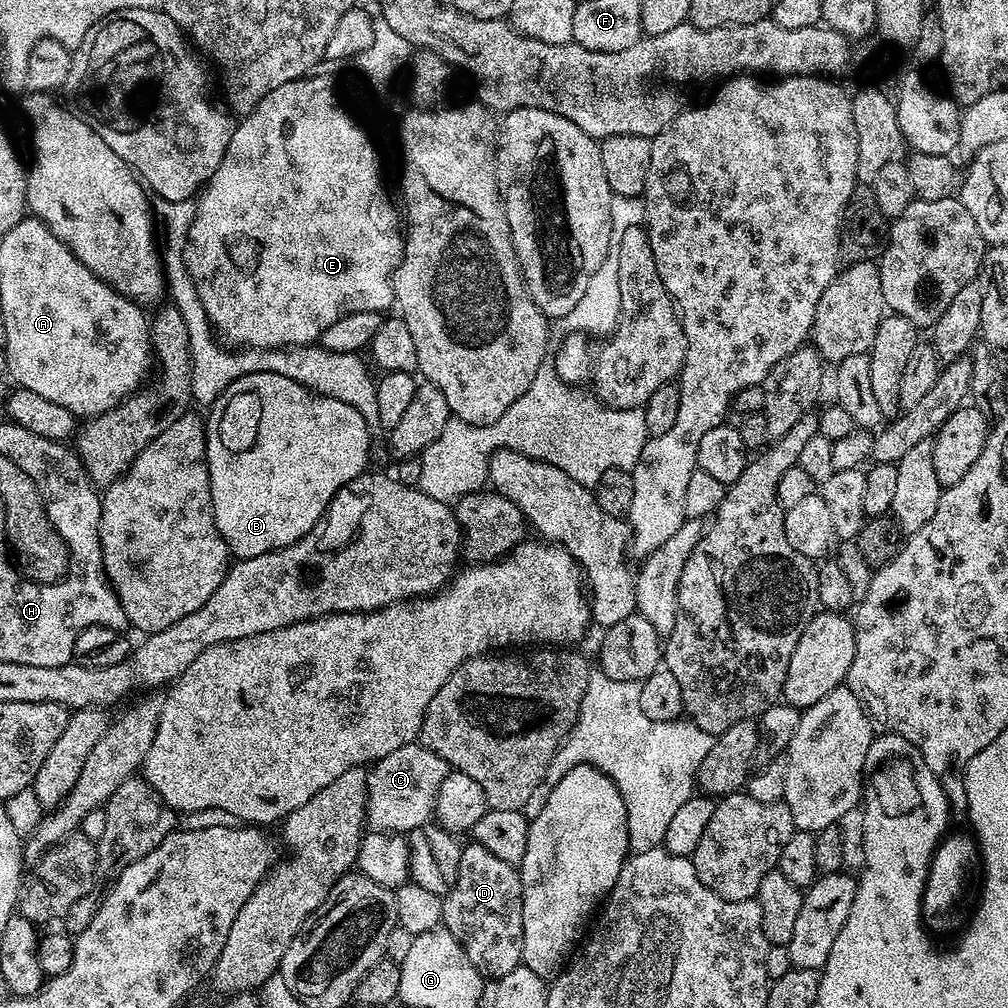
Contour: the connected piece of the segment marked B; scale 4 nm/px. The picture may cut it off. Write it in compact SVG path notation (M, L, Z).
M265 372L246 374L242 378L238 378L238 382L230 382L230 386L226 386L226 390L222 390L222 394L211 404L207 412L204 433L208 447L208 477L210 478L214 522L226 542L229 553L239 560L258 558L258 554L273 552L298 542L298 538L302 538L305 531L311 528L315 521L322 518L322 514L328 508L328 502L338 494L338 490L342 490L369 467L368 451L372 448L373 433L366 426L366 418L362 418L362 414L358 414L358 410L354 410L354 406L346 406L346 402L338 402L338 398L318 396L298 382L288 382L286 378L282 378L282 374L266 374Z

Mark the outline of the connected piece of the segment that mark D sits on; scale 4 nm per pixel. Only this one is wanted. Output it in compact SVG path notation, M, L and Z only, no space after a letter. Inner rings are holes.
M468 842L460 849L454 886L442 897L443 927L454 934L480 976L497 980L523 961L522 882L517 865L502 862L486 846Z

